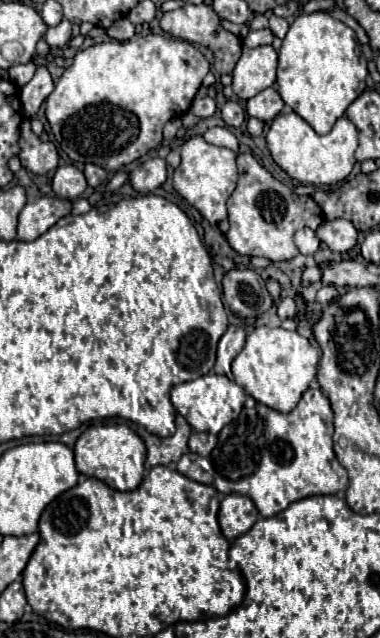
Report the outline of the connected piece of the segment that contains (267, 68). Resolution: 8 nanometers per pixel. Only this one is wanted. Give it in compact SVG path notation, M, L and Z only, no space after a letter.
M272 45L256 49L244 47L242 57L232 71L232 91L242 101L258 95L276 81L276 65L278 53Z

